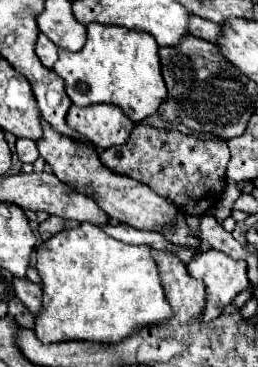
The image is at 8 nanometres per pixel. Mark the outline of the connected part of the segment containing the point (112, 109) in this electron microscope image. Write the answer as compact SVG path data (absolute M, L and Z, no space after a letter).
M73 104L67 112L67 124L103 150L125 144L133 128L133 122L123 114L123 110L111 104L93 104L87 108Z

